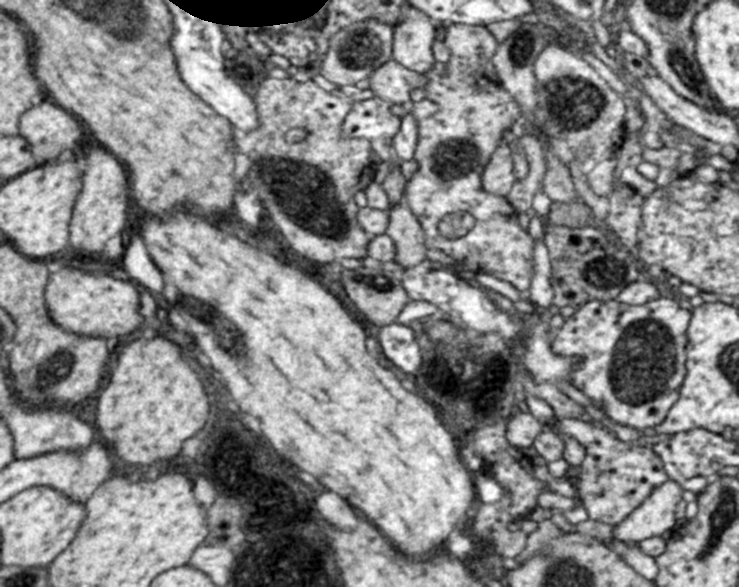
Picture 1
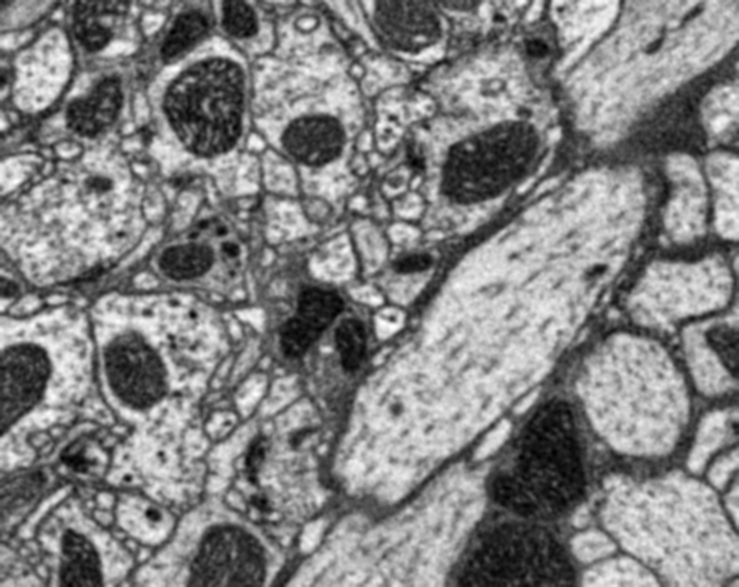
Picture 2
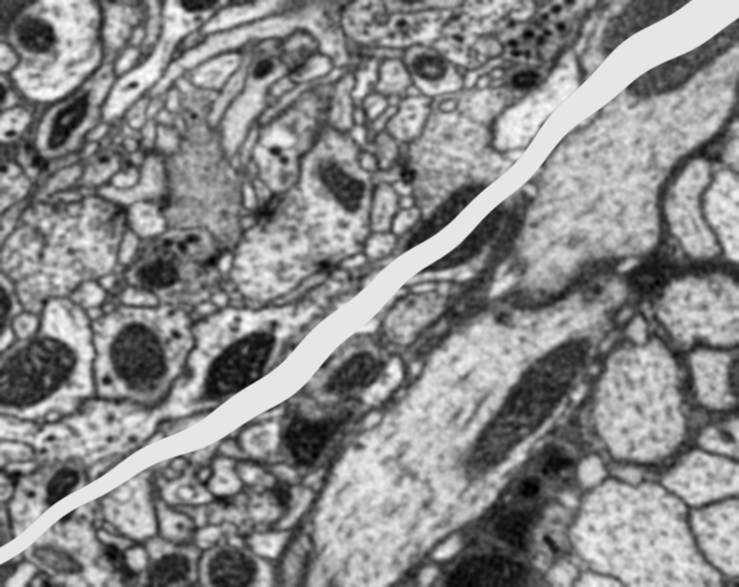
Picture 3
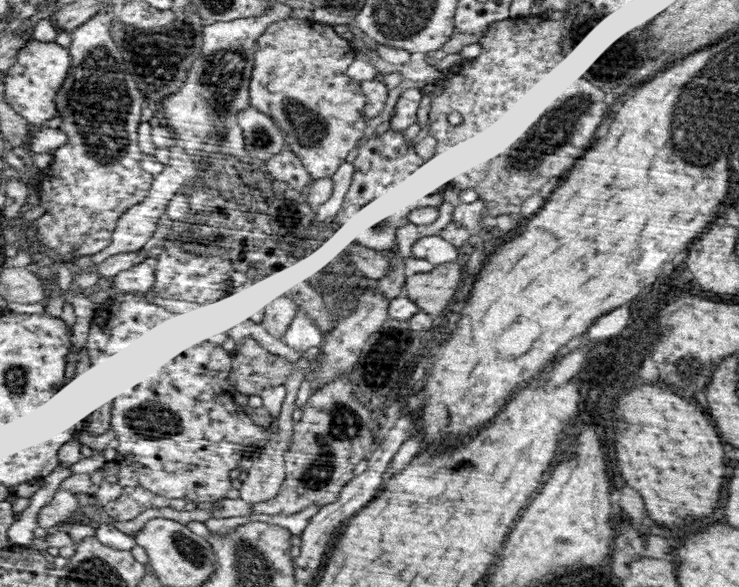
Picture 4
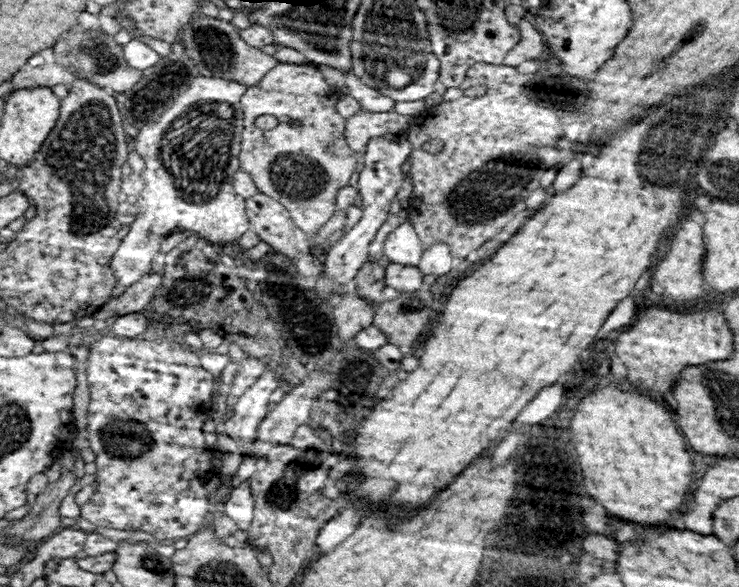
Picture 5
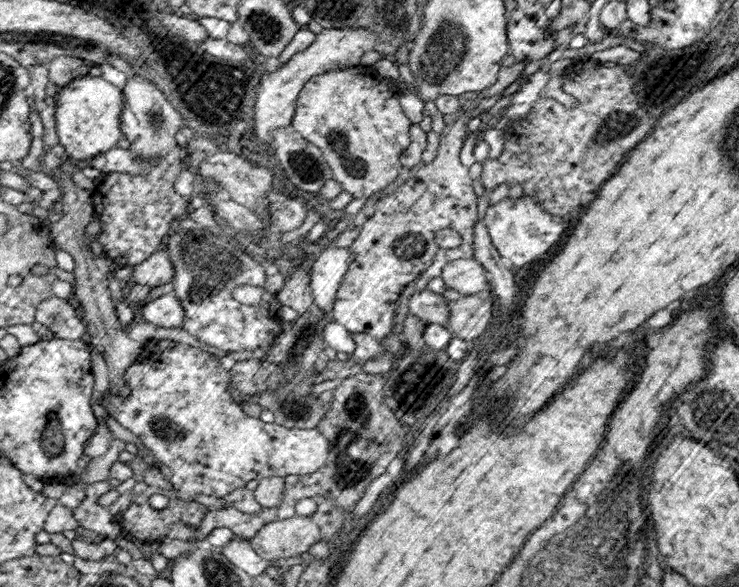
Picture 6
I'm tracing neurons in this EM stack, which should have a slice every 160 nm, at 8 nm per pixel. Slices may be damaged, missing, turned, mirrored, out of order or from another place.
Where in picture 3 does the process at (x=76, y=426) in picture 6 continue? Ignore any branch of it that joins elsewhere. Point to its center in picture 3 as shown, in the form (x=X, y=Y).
(x=55, y=371)

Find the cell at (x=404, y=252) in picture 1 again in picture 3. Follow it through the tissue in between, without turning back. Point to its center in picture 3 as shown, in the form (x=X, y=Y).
(x=384, y=203)

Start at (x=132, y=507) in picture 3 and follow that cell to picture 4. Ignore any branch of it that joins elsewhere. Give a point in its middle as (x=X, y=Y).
(x=182, y=560)

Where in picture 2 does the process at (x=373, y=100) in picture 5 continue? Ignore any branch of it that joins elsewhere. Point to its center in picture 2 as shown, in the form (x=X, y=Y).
(x=341, y=0)

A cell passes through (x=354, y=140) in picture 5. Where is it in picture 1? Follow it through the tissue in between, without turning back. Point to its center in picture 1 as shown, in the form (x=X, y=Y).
(x=393, y=81)

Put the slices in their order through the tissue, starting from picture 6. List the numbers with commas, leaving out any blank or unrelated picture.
6, 4, 5, 2, 1, 3

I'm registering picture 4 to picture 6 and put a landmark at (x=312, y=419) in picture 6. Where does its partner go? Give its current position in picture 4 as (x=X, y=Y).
(x=298, y=409)

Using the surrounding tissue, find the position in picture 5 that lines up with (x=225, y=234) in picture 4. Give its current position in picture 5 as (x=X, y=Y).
(x=213, y=280)

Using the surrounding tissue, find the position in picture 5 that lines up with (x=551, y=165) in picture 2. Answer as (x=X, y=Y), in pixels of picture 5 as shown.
(x=535, y=203)

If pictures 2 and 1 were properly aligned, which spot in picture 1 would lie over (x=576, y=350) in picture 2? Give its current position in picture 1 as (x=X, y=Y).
(x=199, y=374)

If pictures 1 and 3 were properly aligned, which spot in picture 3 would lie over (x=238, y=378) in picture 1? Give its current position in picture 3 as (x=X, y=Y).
(x=560, y=404)

